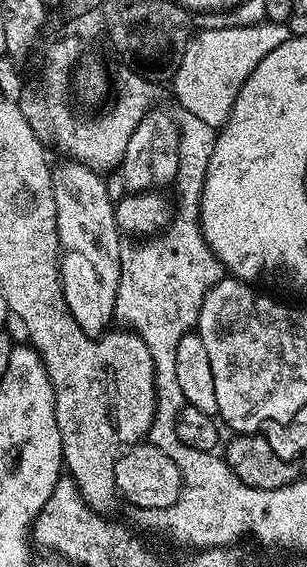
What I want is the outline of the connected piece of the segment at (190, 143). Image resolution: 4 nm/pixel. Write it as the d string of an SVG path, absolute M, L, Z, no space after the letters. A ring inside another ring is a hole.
M182 108L176 111L173 117L179 124L179 163L173 183L173 190L176 190L175 196L173 195L173 217L170 225L158 236L150 240L131 240L121 248L121 276L115 301L115 316L124 327L134 330L141 336L141 340L145 340L145 344L149 344L149 356L153 356L155 419L149 428L146 441L168 454L183 474L183 490L179 493L179 499L167 510L150 511L149 518L161 532L166 532L172 539L182 540L189 547L193 542L203 542L203 532L207 532L207 528L203 528L207 526L203 524L203 450L189 448L189 444L185 444L185 440L177 436L177 420L185 405L181 384L177 384L177 344L181 336L190 334L196 329L205 292L213 283L224 277L225 271L215 253L209 248L199 227L201 192L205 188L205 176L209 172L209 160L213 156L217 130L216 127L204 124L197 116L193 116L193 112ZM175 514L183 514L183 518L187 518L187 522L191 524L181 524L181 530L175 530L175 526L171 526L171 522L175 522Z

